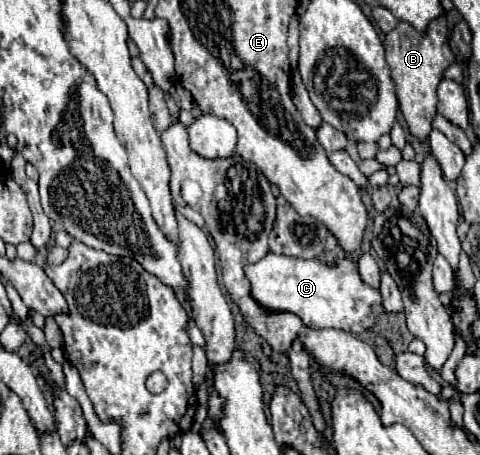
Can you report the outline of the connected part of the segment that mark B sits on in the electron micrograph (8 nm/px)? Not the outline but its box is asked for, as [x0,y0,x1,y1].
[385,16,455,140]

